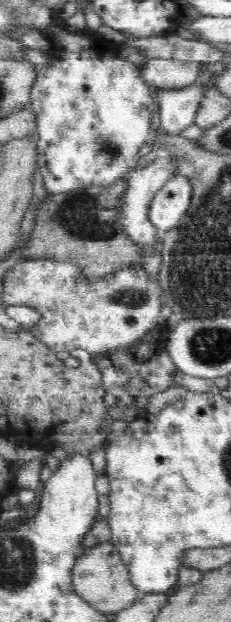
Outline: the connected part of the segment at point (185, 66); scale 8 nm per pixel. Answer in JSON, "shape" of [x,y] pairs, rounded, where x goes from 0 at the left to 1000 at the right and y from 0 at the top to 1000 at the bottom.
{"shape":[[[667,95],[610,106],[606,124],[688,145],[784,143],[831,137],[892,103]]]}

